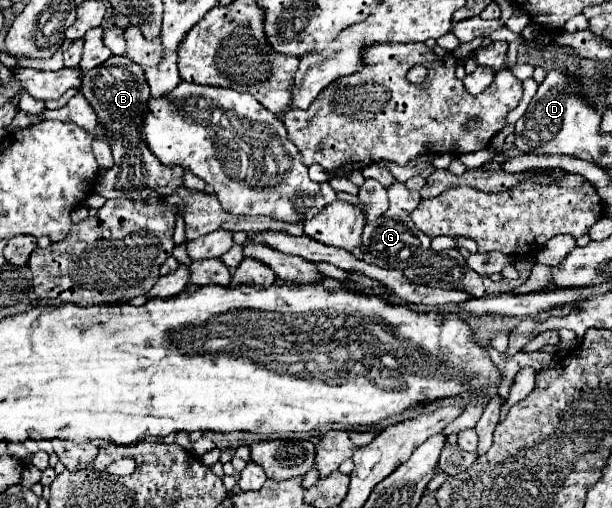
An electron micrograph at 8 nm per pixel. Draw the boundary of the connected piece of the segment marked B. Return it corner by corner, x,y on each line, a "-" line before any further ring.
126,54
110,56
104,64
84,74
80,92
98,114
100,124
106,128
114,152
114,166
100,180
96,180
94,186
100,196
140,200
140,198
148,198
152,190
156,190
166,198
178,186
182,186
182,174
184,174
182,168
160,164
160,160
152,156
152,150
142,138
140,126
144,124
144,110
150,100
150,88
144,76
144,68
140,64
136,64

